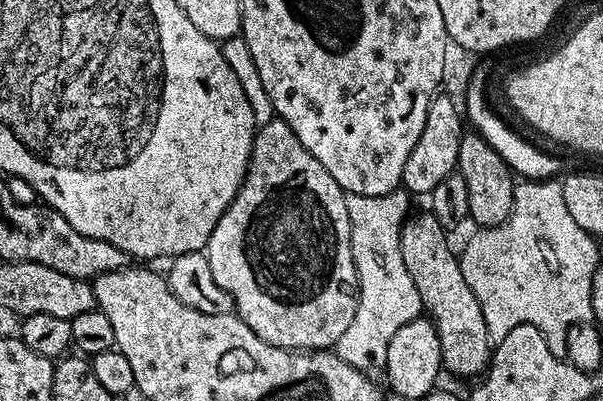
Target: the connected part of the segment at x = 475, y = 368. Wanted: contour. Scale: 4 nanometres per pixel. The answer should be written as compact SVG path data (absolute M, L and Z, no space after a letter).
M432 211L414 212L401 228L399 251L401 268L413 280L413 289L425 304L427 314L439 335L441 363L446 374L477 379L489 368L491 342L483 307L475 299L475 291L467 287L458 254L449 246L447 230Z

